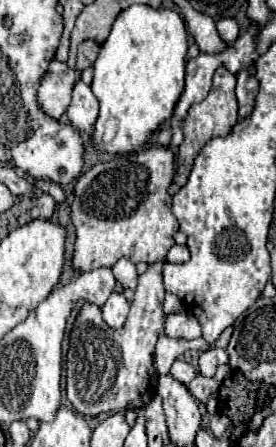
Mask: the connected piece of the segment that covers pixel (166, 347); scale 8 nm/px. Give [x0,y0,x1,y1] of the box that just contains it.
[154,335,210,375]

